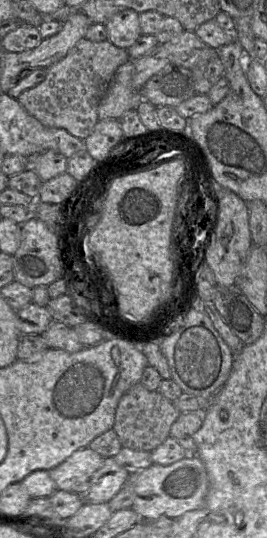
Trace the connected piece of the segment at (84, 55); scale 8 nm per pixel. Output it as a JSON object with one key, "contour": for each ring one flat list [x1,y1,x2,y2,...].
{"contour":[[84,37,63,59,46,69,46,77,41,83,23,91,17,100,44,126,65,129,85,140,99,121,98,105,116,70,128,60,127,49,115,46,108,39,92,42]]}

